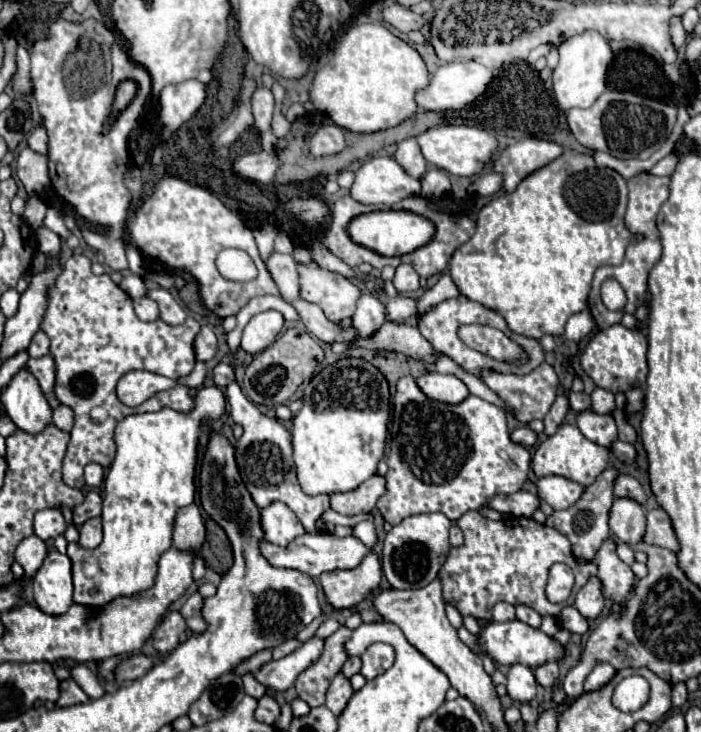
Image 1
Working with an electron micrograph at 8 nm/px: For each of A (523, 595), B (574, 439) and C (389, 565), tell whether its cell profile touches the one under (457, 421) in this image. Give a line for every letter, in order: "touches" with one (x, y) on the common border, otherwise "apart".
A: touches (466, 512)
B: touches (530, 461)
C: touches (423, 513)

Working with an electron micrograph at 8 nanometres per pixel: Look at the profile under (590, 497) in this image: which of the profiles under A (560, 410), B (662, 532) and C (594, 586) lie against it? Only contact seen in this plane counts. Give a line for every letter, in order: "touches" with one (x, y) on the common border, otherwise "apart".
A: apart
B: apart
C: apart

